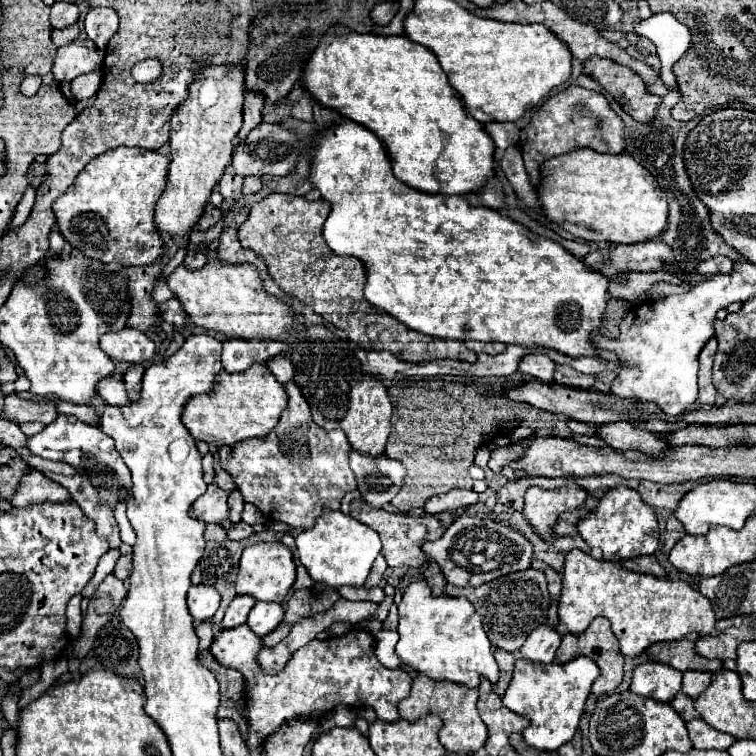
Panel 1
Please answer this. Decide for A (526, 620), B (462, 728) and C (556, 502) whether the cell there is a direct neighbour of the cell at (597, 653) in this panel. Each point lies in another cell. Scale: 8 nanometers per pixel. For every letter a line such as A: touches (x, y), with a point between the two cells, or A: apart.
A: apart
B: apart
C: apart

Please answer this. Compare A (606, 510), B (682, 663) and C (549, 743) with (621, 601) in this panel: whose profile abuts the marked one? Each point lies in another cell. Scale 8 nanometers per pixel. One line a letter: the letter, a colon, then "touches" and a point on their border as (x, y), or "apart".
A: touches (611, 561)
B: touches (664, 641)
C: apart

